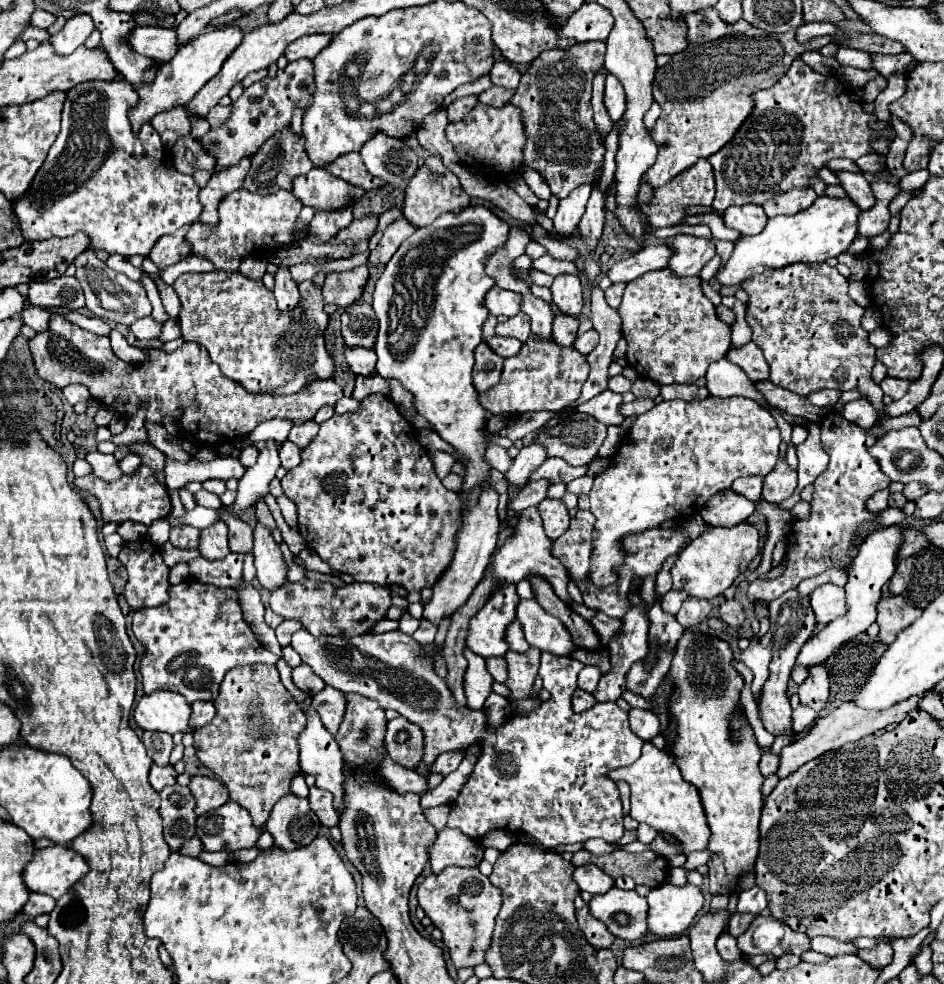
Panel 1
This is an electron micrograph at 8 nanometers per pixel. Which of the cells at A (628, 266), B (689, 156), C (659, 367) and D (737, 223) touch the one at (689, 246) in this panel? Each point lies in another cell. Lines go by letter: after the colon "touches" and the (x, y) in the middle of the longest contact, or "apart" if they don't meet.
A: touches (672, 254)
B: apart
C: touches (681, 275)
D: apart

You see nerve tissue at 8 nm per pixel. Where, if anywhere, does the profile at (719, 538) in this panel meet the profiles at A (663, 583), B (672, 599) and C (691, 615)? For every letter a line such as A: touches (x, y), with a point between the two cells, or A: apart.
A: touches (671, 569)
B: touches (682, 590)
C: touches (700, 597)

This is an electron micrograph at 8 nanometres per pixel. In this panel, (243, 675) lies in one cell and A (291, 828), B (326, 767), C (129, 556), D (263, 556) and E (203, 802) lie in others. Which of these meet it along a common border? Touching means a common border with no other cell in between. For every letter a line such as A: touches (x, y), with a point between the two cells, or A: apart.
A: touches (273, 807)
B: touches (298, 744)
C: apart
D: apart
E: touches (224, 787)

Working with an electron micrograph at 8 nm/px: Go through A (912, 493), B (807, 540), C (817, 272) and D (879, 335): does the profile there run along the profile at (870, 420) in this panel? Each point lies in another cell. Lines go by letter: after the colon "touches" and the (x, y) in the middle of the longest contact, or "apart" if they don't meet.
A: apart
B: touches (852, 423)
C: touches (873, 407)
D: apart

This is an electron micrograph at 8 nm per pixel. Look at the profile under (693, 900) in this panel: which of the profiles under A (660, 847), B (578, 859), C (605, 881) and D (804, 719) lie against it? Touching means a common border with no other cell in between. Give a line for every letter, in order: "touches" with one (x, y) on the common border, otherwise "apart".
A: apart
B: touches (660, 886)
C: apart
D: apart

